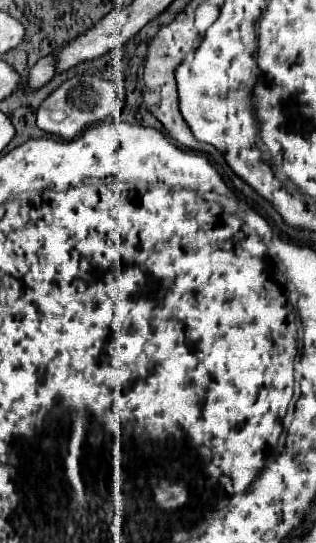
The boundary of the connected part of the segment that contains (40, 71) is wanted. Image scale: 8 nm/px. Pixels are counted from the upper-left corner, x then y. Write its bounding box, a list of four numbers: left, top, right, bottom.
[29,55,57,89]

